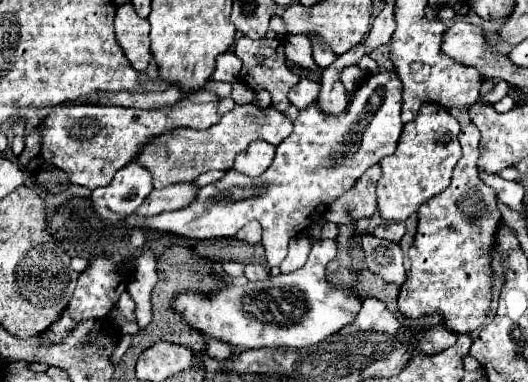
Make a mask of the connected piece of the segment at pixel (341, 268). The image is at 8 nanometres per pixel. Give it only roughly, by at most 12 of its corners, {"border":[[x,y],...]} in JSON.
{"border":[[356,222],[338,226],[332,282],[374,296],[396,314],[398,286],[364,264]]}

